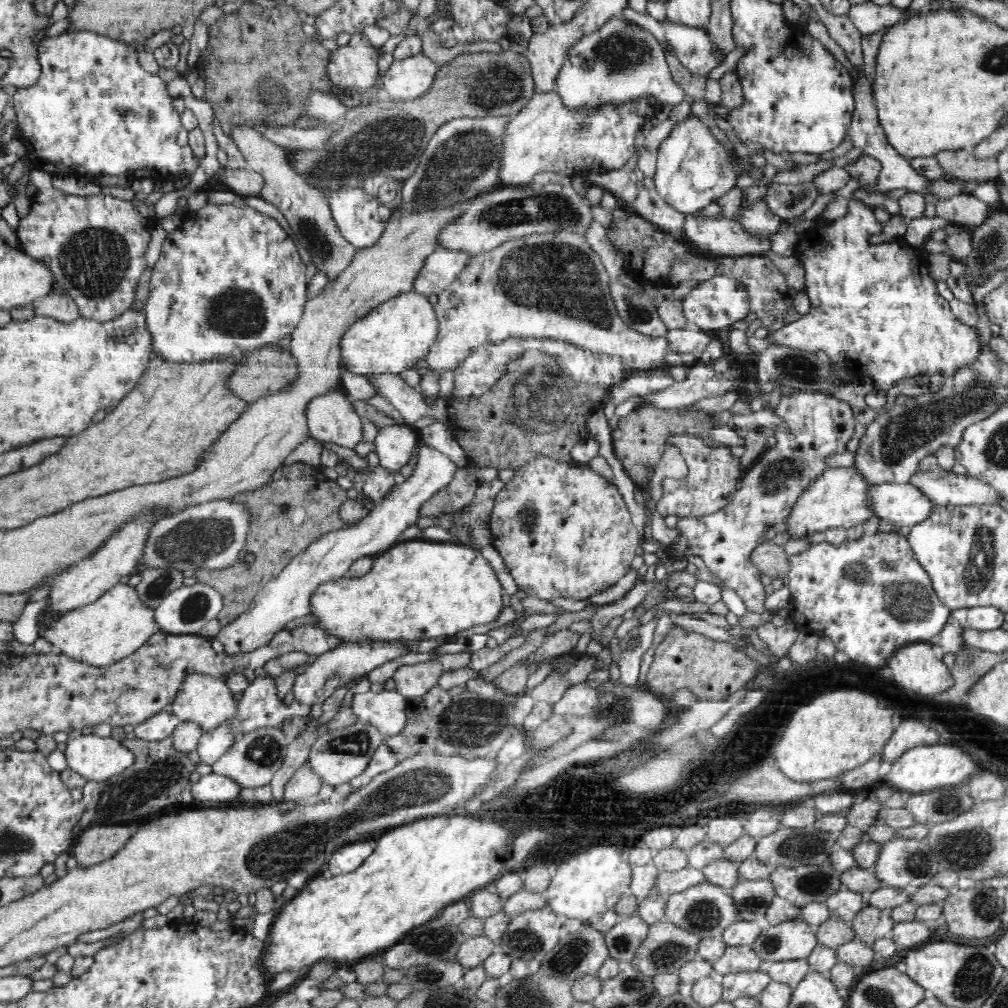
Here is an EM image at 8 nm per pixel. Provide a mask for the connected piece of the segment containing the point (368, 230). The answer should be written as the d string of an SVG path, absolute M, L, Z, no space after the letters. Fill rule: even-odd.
M351 184L336 190L331 189L327 194L331 215L341 232L341 235L356 249L374 246L384 232L391 209L384 206L377 198L367 193L363 188Z

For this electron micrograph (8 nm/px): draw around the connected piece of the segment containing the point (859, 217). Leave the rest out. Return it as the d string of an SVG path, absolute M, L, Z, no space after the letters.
M862 200L848 201L848 210L842 218L831 220L831 223L815 222L814 226L804 234L800 234L799 241L796 243L796 257L800 260L802 268L804 268L804 291L810 300L810 310L806 314L802 314L798 320L794 322L786 322L780 328L768 332L766 340L770 340L770 344L774 344L775 349L785 349L790 351L804 351L812 355L825 355L829 357L832 362L843 364L844 367L852 374L853 378L872 378L875 388L878 390L892 390L900 380L906 378L932 378L936 374L940 374L944 379L950 378L970 368L972 364L982 355L984 343L981 336L978 334L976 327L962 324L949 308L948 300L940 296L938 292L937 281L931 276L929 257L924 254L924 249L917 245L911 245L908 241L891 241L891 242L872 242L878 234L882 234L884 230L884 223L880 222L874 216L874 209L868 204L864 204Z

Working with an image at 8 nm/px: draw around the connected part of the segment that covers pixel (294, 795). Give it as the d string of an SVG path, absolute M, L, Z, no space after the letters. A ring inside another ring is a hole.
M305 762L286 782L282 792L284 802L292 804L315 801L322 785L322 781L310 771L308 763Z

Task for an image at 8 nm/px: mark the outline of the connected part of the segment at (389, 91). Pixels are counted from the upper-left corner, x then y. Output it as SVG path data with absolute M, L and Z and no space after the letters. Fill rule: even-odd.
M423 51L406 60L392 60L392 67L384 74L387 100L398 102L422 98L432 88L439 68Z

